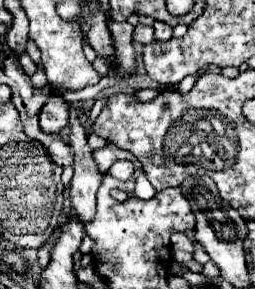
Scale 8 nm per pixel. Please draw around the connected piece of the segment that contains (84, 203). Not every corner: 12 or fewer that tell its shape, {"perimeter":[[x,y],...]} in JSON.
{"perimeter":[[70,113],[74,177],[70,203],[80,223],[96,215],[102,175],[92,161],[86,131]]}

